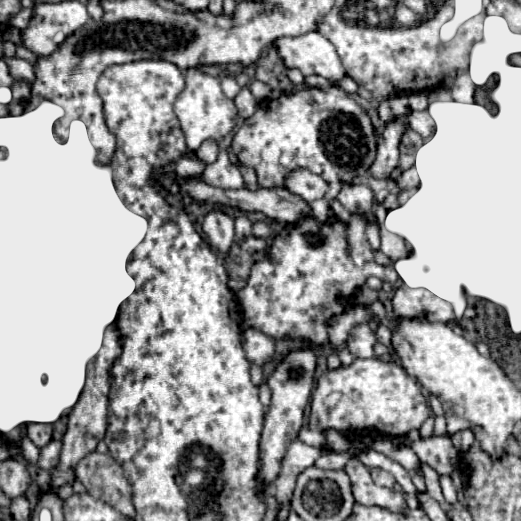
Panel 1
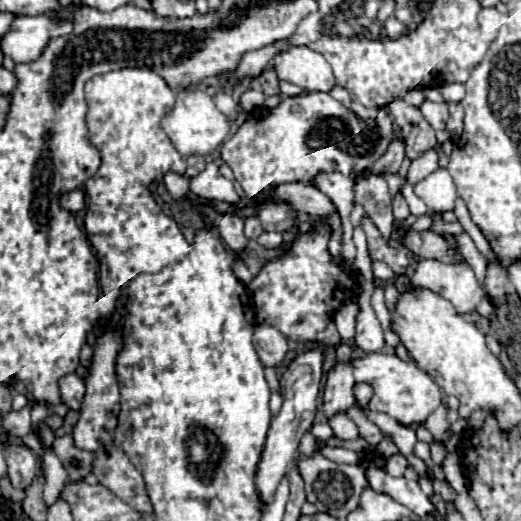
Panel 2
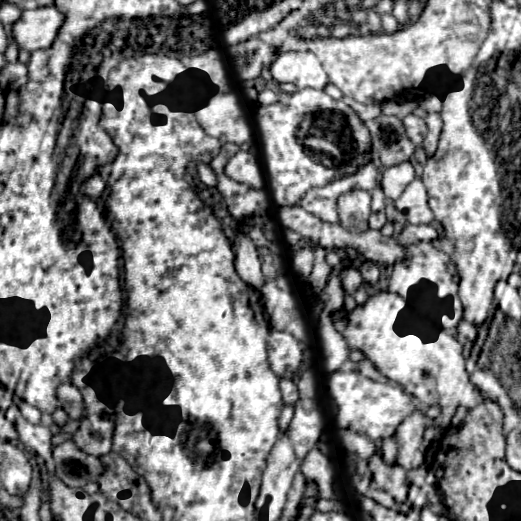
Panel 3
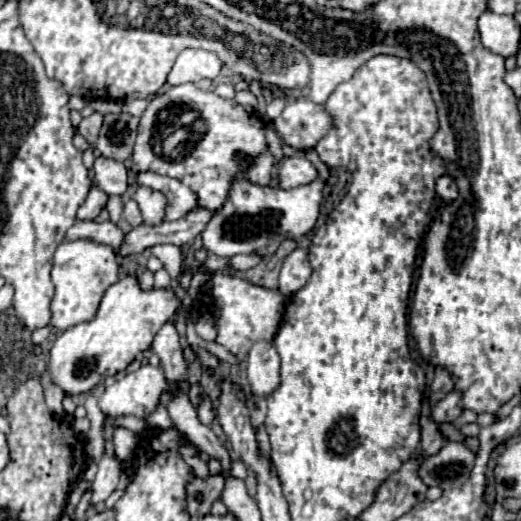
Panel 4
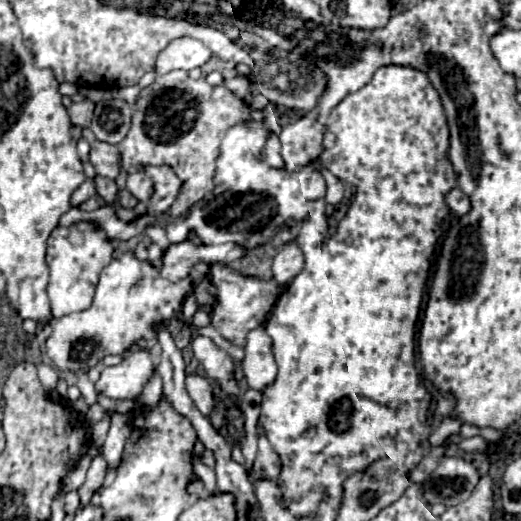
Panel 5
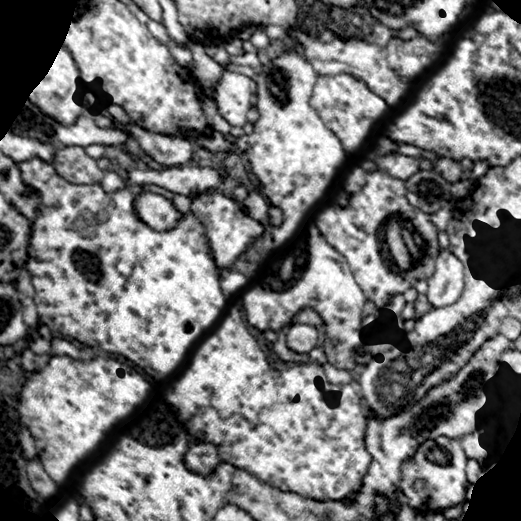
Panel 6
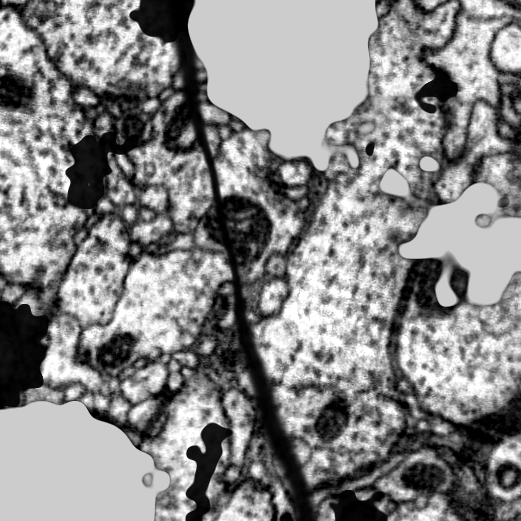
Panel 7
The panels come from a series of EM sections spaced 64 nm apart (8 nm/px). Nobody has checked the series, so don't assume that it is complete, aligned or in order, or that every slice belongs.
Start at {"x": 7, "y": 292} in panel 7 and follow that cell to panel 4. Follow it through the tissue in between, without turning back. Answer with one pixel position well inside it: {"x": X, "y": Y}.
{"x": 2, "y": 301}

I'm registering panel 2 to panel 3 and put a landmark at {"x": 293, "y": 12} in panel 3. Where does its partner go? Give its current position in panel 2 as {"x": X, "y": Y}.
{"x": 305, "y": 15}

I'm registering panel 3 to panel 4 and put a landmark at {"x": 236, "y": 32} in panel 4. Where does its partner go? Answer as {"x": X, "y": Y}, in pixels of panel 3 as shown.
{"x": 261, "y": 38}

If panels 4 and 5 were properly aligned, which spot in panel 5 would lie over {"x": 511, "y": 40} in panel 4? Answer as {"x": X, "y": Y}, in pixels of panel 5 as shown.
{"x": 517, "y": 55}

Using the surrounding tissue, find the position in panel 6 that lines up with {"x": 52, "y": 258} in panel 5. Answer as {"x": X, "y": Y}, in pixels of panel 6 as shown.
{"x": 374, "y": 99}

